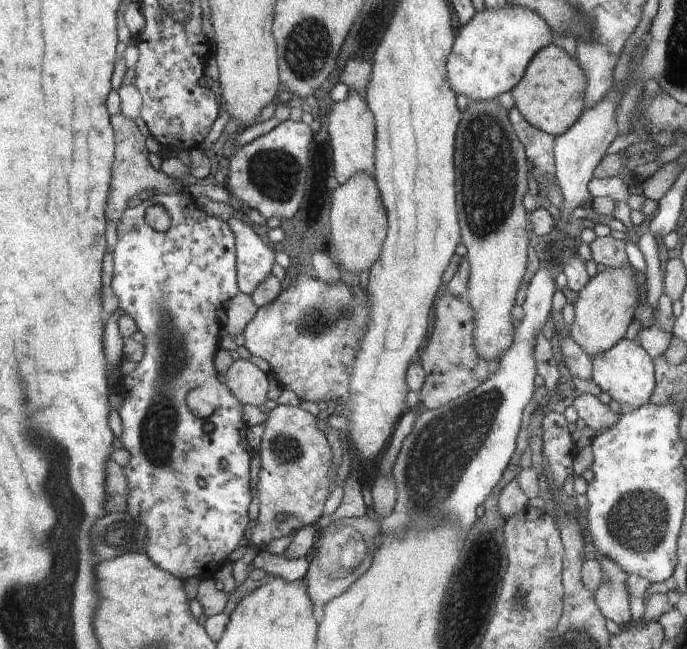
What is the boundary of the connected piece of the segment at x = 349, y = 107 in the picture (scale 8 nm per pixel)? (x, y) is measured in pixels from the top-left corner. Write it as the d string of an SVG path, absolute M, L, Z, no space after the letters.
M349 88L346 100L336 102L332 106L332 110L328 114L328 136L330 136L330 147L332 148L334 177L340 186L360 175L373 176L376 171L376 122L369 106L356 90Z

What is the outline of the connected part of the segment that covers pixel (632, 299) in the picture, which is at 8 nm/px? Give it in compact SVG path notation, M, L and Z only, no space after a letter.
M616 268L598 272L587 286L580 290L578 302L574 304L576 322L569 336L590 358L604 356L626 336L628 326L634 320L634 310L639 306L639 287L637 276L632 270Z

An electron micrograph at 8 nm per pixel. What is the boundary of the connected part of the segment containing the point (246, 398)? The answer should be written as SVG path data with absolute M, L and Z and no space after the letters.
M239 358L234 360L226 372L226 384L242 404L250 404L262 409L268 394L266 374L251 360Z

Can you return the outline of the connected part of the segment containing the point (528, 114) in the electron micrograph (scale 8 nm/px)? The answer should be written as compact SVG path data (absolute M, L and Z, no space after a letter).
M552 44L537 53L525 77L511 93L514 107L529 124L557 138L565 135L584 114L587 87L588 78L577 60L569 57L564 49Z

